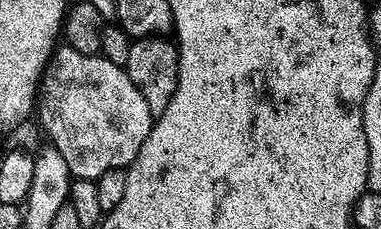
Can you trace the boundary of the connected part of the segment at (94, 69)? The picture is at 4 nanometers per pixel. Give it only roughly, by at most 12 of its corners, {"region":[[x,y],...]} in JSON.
{"region":[[58,46],[35,115],[72,178],[125,169],[155,118],[125,68]]}

